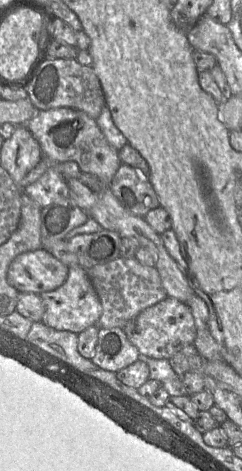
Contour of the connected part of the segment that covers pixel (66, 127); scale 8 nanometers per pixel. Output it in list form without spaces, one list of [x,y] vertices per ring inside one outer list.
[[[56,108],[39,111],[26,127],[39,142],[43,156],[52,164],[74,161],[81,172],[91,173],[99,178],[105,187],[111,184],[122,162],[119,152],[105,138],[97,121],[86,113],[71,108]]]

